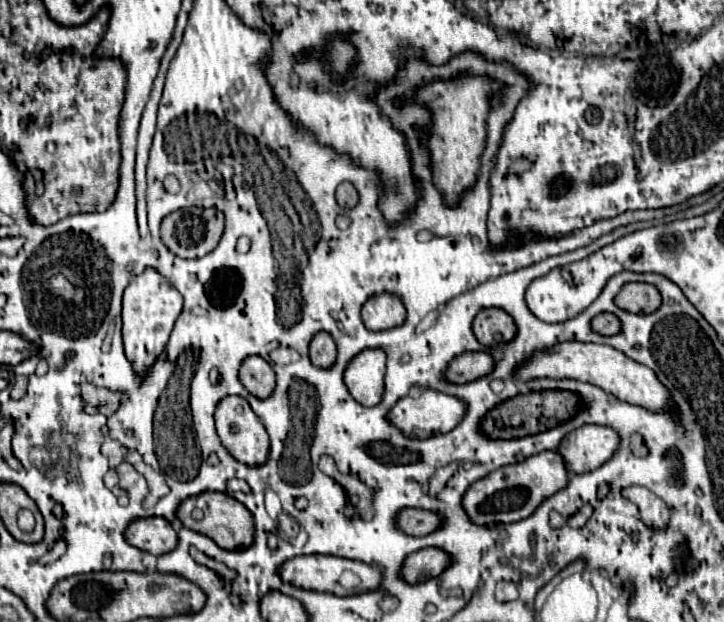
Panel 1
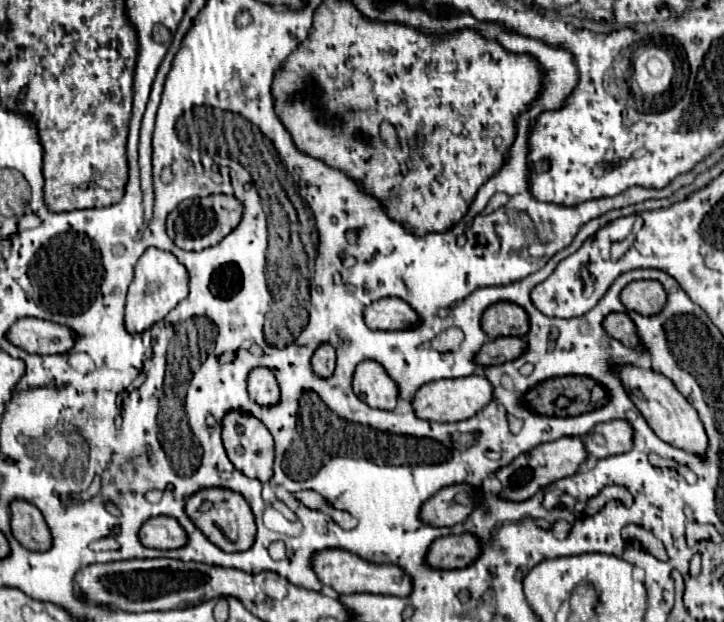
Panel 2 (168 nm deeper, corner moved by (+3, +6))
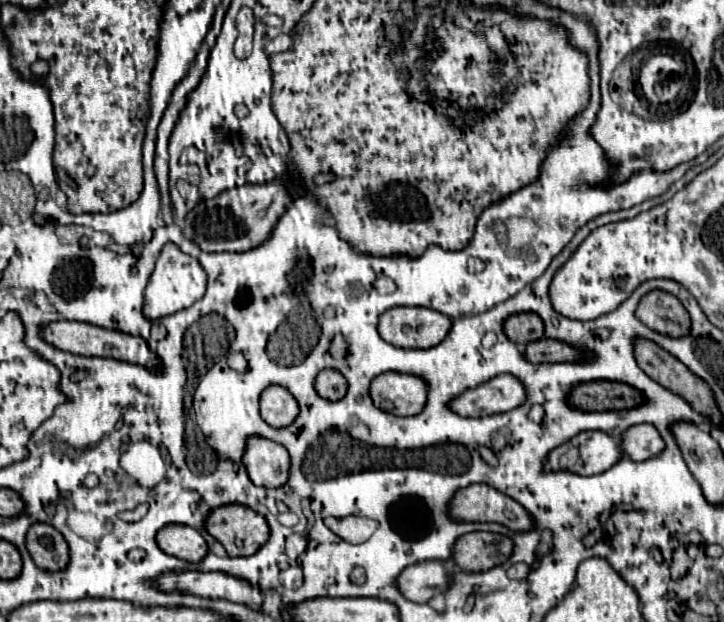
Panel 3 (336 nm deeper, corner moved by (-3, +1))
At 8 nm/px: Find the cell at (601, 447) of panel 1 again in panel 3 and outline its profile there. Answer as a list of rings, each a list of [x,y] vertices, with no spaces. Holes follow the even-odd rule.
[[[634,425],[622,435],[622,449],[634,461],[646,461],[664,451],[666,443],[654,425]]]

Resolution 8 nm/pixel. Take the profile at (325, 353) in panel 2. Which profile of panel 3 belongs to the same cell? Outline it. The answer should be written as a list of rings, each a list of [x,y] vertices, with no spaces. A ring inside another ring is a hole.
[[[324,369],[316,377],[316,393],[328,401],[338,401],[346,395],[348,383],[342,373],[334,369]]]

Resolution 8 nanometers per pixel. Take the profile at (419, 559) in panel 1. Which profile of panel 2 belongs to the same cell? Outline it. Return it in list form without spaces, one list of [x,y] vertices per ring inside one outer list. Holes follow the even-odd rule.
[[[450,534],[430,544],[426,564],[434,570],[452,570],[472,564],[480,554],[480,544],[472,534]]]

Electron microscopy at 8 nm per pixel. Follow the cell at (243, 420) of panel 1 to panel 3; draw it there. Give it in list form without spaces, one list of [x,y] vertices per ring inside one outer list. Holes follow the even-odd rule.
[[[252,437],[246,445],[244,465],[254,485],[278,489],[288,481],[290,455],[282,445],[270,439]]]

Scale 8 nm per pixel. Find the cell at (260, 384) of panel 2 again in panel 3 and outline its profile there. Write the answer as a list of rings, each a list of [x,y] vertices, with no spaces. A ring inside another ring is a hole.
[[[272,385],[260,397],[260,415],[274,429],[288,427],[298,417],[298,413],[300,409],[296,399],[284,387]]]

